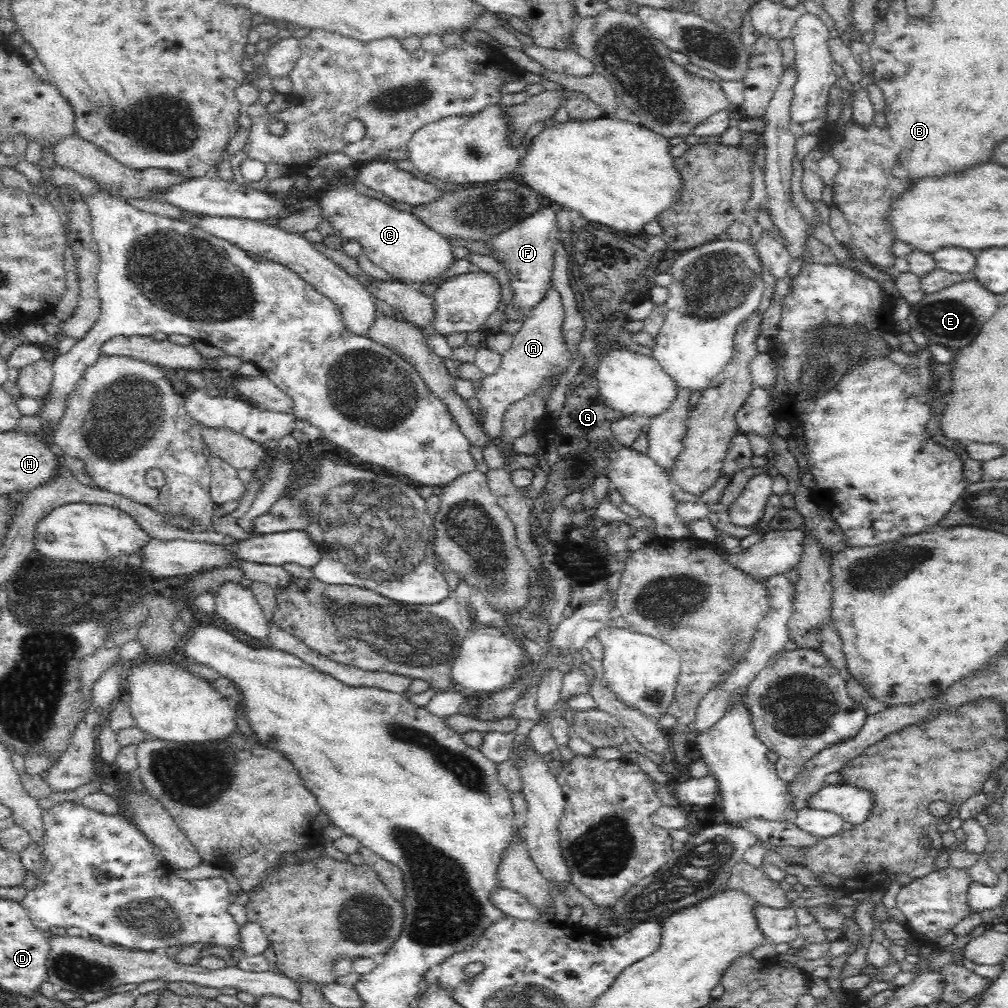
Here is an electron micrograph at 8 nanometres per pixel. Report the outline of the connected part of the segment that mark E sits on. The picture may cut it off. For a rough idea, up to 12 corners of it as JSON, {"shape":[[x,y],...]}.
{"shape":[[974,278],[925,294],[907,322],[929,344],[964,348],[995,314]]}

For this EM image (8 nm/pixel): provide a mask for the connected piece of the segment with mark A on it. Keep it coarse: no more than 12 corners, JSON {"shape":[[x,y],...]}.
{"shape":[[550,288],[475,398],[500,436],[508,407],[574,362]]}

